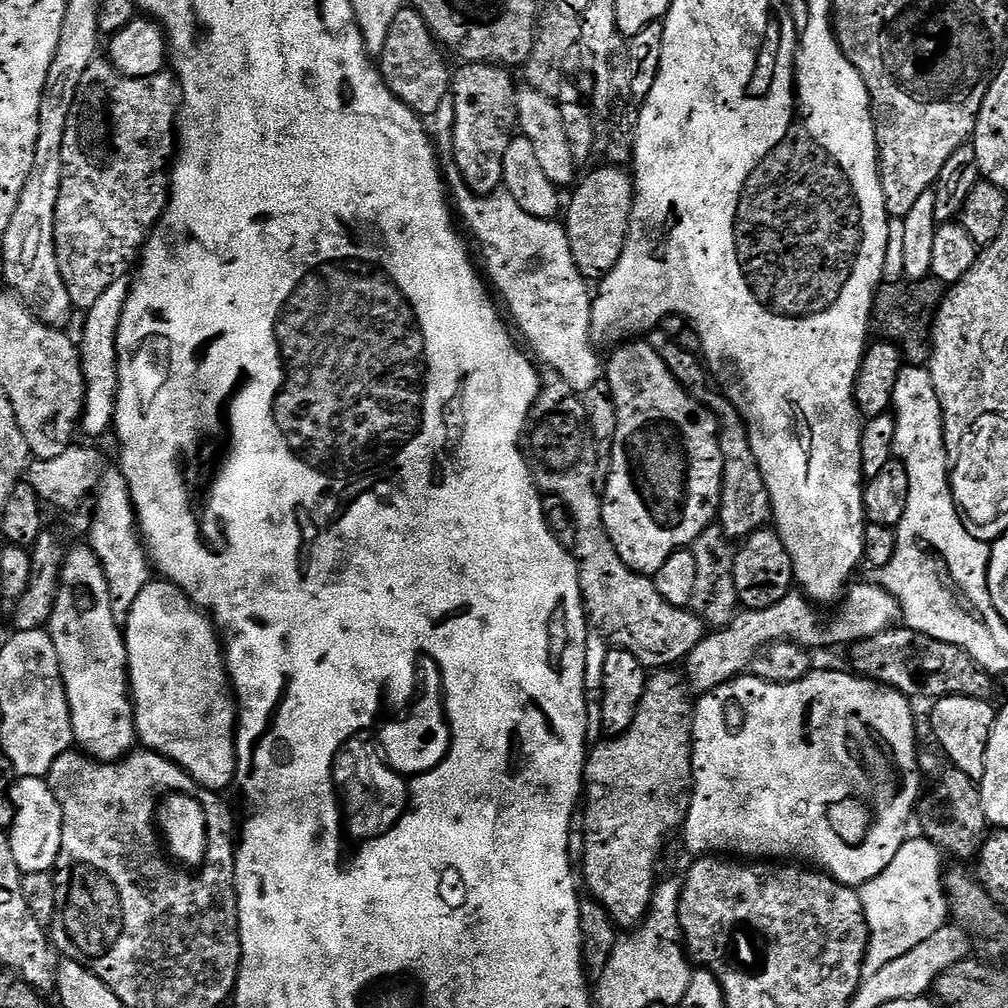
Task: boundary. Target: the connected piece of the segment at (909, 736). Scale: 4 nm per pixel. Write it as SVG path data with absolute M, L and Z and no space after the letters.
M813 670L804 676L798 682L790 682L789 684L770 684L766 680L760 680L757 676L751 674L741 674L728 684L718 686L713 692L703 693L695 701L694 715L692 721L692 805L688 807L688 813L684 819L684 827L682 829L682 837L684 836L684 848L688 852L693 852L693 857L699 858L709 854L731 854L733 857L740 858L759 858L764 862L776 861L796 861L807 862L809 865L815 866L817 869L823 870L827 875L834 877L840 884L849 886L861 886L866 882L870 882L876 875L881 874L882 870L886 870L890 862L894 860L894 856L898 854L898 850L903 846L906 839L904 827L908 824L908 819L913 819L914 813L918 808L920 796L920 760L916 757L916 716L912 713L913 701L909 697L904 696L898 690L887 688L884 684L880 684L876 680L867 679L859 674L853 674L851 671L845 672L819 672Z

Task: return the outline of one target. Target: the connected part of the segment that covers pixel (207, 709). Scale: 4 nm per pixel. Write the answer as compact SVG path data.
M153 578L148 585L140 591L135 599L134 606L129 610L126 617L126 627L123 629L124 644L128 648L128 682L132 694L132 708L136 712L136 734L139 743L149 752L157 752L159 756L173 760L182 770L188 772L188 779L196 781L202 788L210 788L213 792L220 794L224 787L230 785L236 778L236 725L238 723L238 705L233 689L230 687L228 670L226 667L226 652L219 640L218 629L210 619L207 611L201 610L192 603L190 597L181 588L172 583L171 580Z

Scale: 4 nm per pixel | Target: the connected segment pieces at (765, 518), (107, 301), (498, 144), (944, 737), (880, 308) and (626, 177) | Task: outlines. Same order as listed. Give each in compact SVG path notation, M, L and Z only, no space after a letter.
M659 330L653 331L647 337L646 342L658 354L658 358L662 358L662 362L666 362L673 378L711 412L716 424L720 427L720 449L724 459L724 485L722 486L718 523L721 530L728 535L729 540L742 542L750 534L759 532L773 519L772 499L768 493L764 475L760 472L760 463L754 458L746 422L742 418L742 414L738 414L738 410L728 401L727 395L710 383L709 369L697 353L682 350L682 346L670 342L670 338L666 338L666 334Z
M127 279L114 282L114 286L102 290L98 302L86 310L84 333L78 336L80 365L84 375L84 410L82 413L82 432L88 436L104 436L113 431L116 423L116 395L118 394L118 354L116 339L122 310L126 306L128 289Z
M469 64L456 68L450 95L454 102L454 126L450 129L452 152L465 185L477 194L491 194L504 183L502 162L518 128L518 87L507 67L499 64Z
M946 696L937 699L932 708L932 736L944 751L947 763L962 770L966 778L979 782L986 774L986 746L990 742L990 730L994 730L997 709L982 698Z
M935 278L908 280L899 284L881 283L872 303L875 335L897 345L909 365L927 365L932 359L932 324L936 320L940 303L944 300L945 291L945 285Z
M603 166L575 185L572 201L567 201L566 227L570 250L578 270L589 282L599 282L618 266L624 244L628 241L628 223L632 217L634 176L620 166Z

